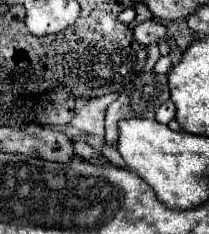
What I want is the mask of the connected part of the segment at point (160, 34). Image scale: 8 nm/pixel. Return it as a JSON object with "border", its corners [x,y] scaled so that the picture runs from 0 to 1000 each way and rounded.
{"border":[[[694,85],[636,120],[636,145],[665,188],[703,197],[703,188],[770,179],[799,154],[799,120],[761,85]]]}

